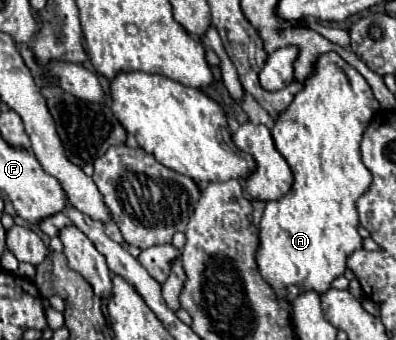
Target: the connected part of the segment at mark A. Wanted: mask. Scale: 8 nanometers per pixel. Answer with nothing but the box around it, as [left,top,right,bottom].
[256,54,380,302]

